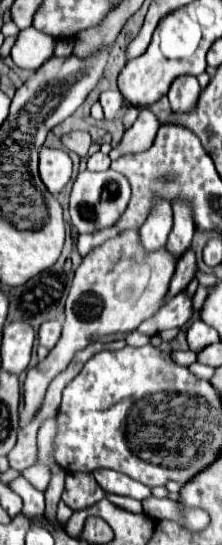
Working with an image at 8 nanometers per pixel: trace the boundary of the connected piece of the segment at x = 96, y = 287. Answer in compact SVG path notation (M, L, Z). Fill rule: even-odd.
M133 229L111 241L105 241L103 247L93 249L75 271L75 279L65 303L67 319L63 323L59 345L55 345L49 355L31 371L27 371L23 385L27 415L33 417L35 409L39 409L43 403L47 385L53 381L53 377L57 377L57 373L67 369L77 351L85 349L97 337L135 331L147 317L157 313L157 309L165 303L165 293L173 271L175 259L165 249L143 253L143 249L139 249L139 233Z

